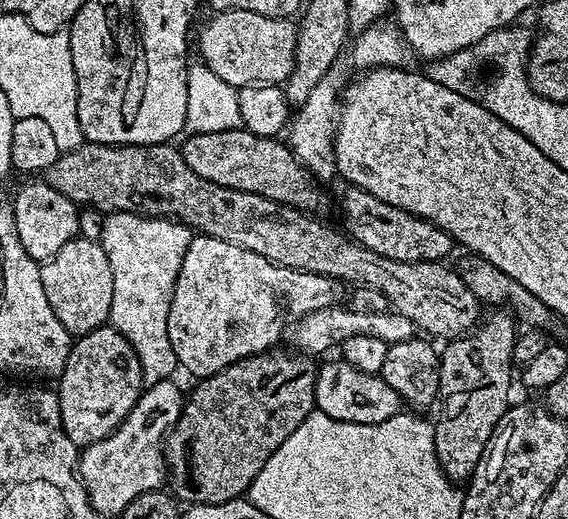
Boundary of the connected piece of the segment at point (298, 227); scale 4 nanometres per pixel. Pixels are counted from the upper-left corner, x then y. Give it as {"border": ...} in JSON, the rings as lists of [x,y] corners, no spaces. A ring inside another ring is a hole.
{"border":[[[84,141],[83,145],[73,148],[72,150],[60,153],[59,159],[50,166],[45,172],[45,181],[49,183],[53,188],[57,188],[57,192],[61,192],[61,196],[69,196],[69,200],[73,200],[80,207],[90,208],[96,212],[106,212],[107,214],[129,214],[132,212],[138,212],[146,214],[153,218],[169,218],[177,222],[183,223],[184,226],[191,227],[192,231],[200,234],[208,234],[213,236],[217,240],[225,240],[229,244],[237,244],[241,248],[249,248],[249,252],[257,252],[257,256],[265,256],[265,260],[270,262],[276,262],[282,266],[288,266],[294,270],[304,270],[305,272],[313,272],[314,274],[320,274],[321,276],[329,276],[338,280],[340,283],[346,284],[358,284],[361,286],[368,286],[369,288],[377,288],[377,292],[385,292],[388,303],[393,307],[394,313],[405,316],[410,320],[415,327],[420,331],[428,330],[431,334],[436,334],[437,337],[443,338],[442,340],[450,340],[452,338],[462,338],[465,334],[470,334],[481,321],[481,314],[479,315],[479,309],[481,309],[481,303],[476,298],[475,293],[468,288],[459,275],[458,269],[452,268],[451,270],[442,261],[437,262],[402,262],[401,260],[389,260],[385,256],[381,256],[377,252],[373,252],[369,248],[365,248],[354,238],[343,233],[334,230],[331,226],[322,226],[318,222],[318,217],[312,216],[310,213],[302,210],[295,209],[294,206],[283,206],[279,202],[269,200],[265,196],[260,194],[254,194],[253,192],[245,192],[244,190],[234,190],[233,188],[225,188],[221,184],[213,184],[209,180],[205,180],[201,176],[197,176],[197,172],[193,172],[193,168],[189,168],[189,164],[185,164],[183,159],[182,149],[176,148],[174,145],[166,142],[158,142],[152,146],[106,146],[100,142]]]}

